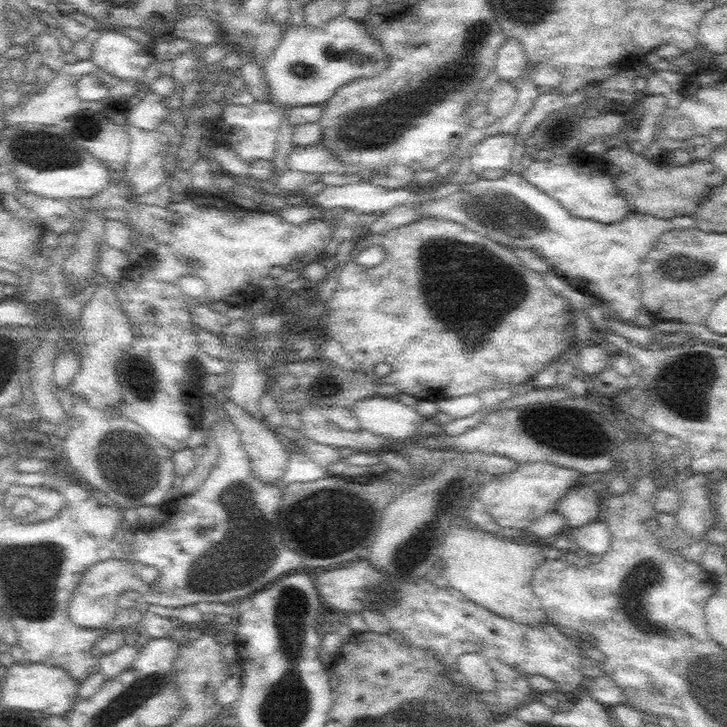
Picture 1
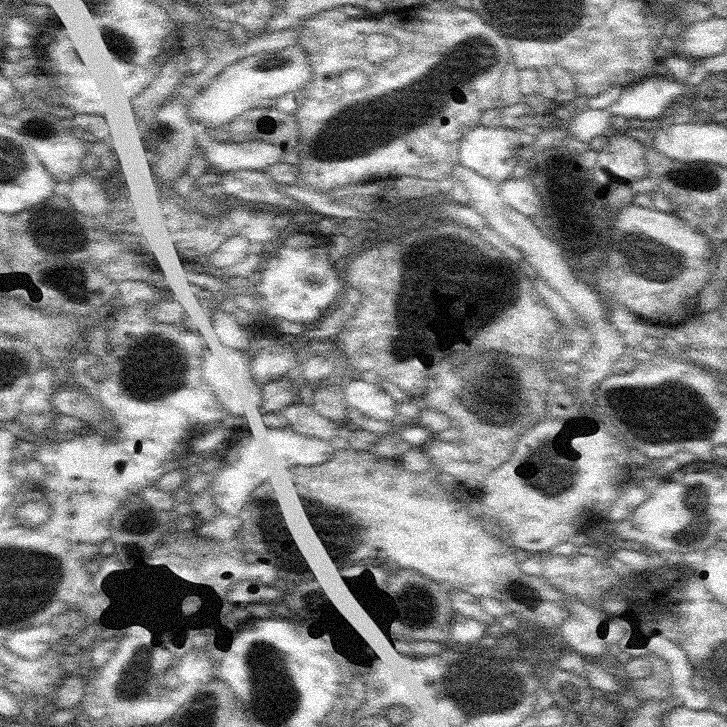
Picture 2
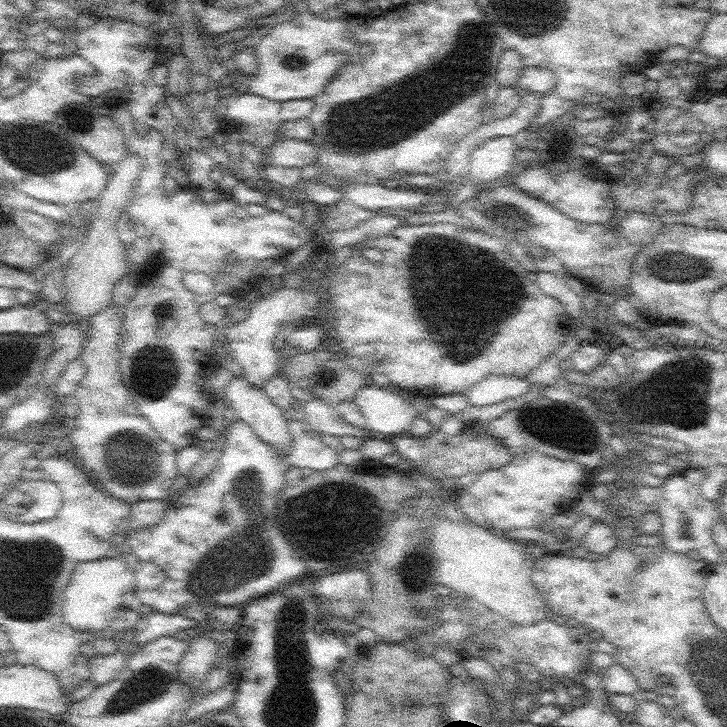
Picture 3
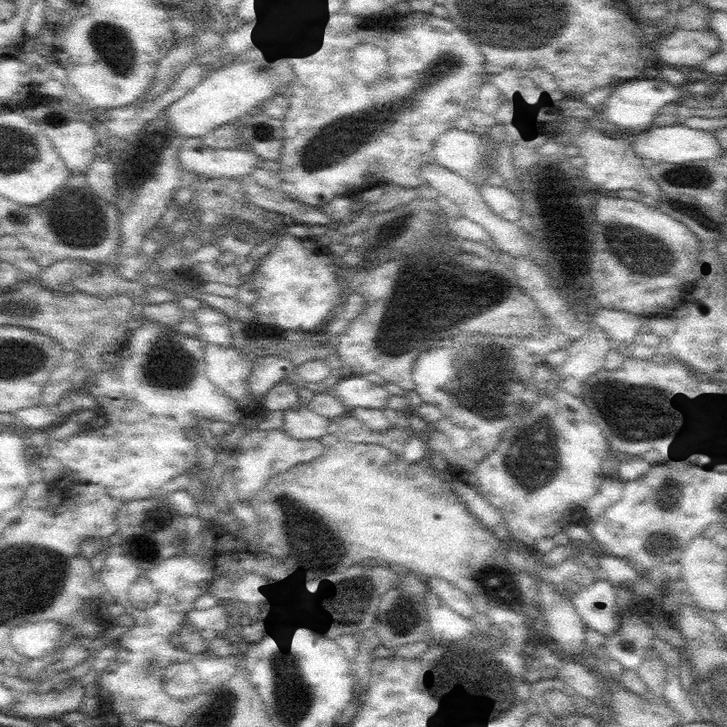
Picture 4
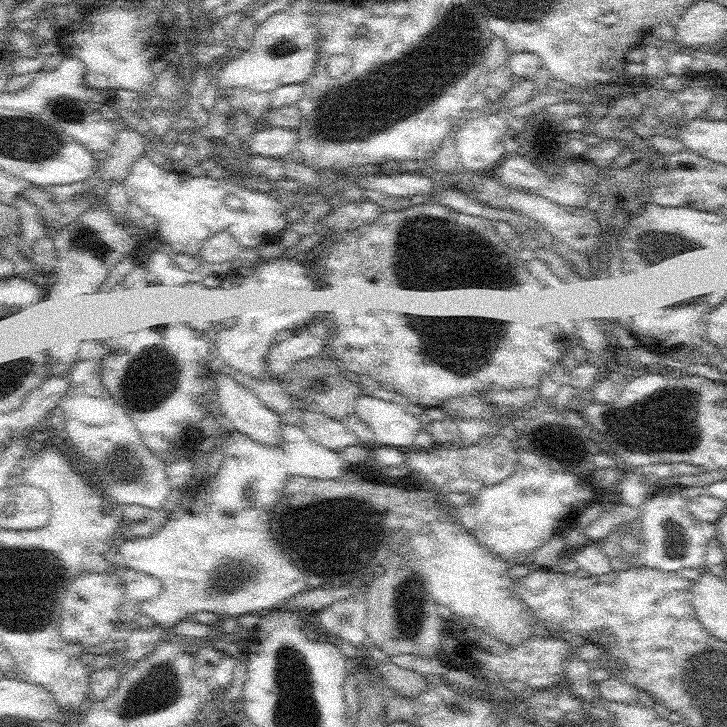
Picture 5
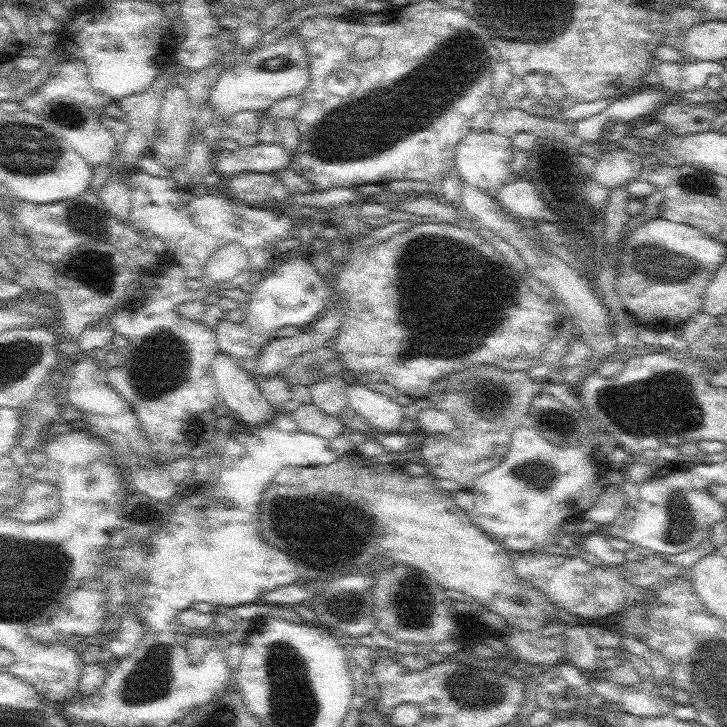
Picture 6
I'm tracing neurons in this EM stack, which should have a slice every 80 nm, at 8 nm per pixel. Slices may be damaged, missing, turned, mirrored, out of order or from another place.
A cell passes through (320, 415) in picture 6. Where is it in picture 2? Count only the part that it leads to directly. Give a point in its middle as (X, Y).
(303, 419)

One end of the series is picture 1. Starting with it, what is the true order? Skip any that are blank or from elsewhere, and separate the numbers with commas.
1, 3, 5, 6, 2, 4

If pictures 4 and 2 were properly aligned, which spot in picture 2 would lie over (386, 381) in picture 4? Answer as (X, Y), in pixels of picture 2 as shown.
(389, 387)

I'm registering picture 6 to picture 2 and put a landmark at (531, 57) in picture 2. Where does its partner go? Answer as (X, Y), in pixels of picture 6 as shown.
(519, 61)

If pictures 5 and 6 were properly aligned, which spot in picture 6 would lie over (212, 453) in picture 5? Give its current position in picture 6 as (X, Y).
(215, 444)

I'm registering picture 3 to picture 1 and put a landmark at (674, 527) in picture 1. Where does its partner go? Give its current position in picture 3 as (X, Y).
(673, 523)

